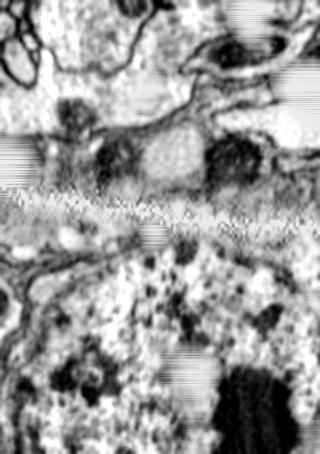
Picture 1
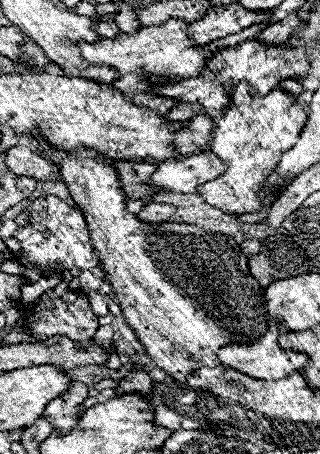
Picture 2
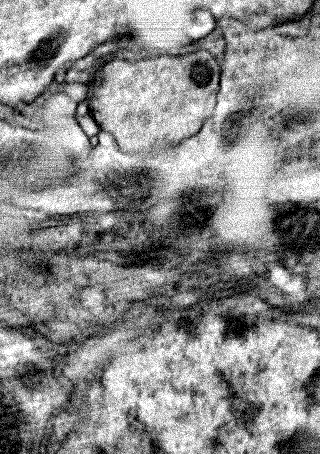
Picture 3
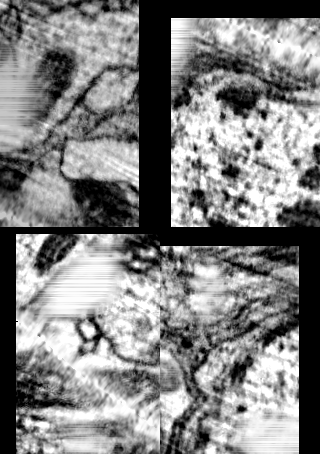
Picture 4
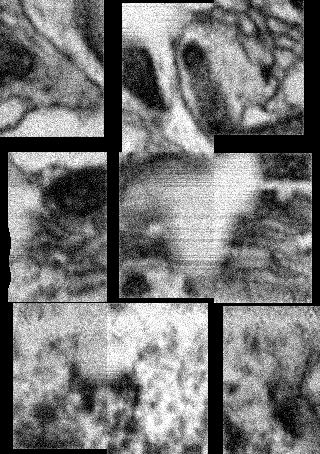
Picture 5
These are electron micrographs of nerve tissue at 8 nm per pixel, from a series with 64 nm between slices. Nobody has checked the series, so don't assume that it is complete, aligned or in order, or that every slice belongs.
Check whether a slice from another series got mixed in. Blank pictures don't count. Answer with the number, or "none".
2

